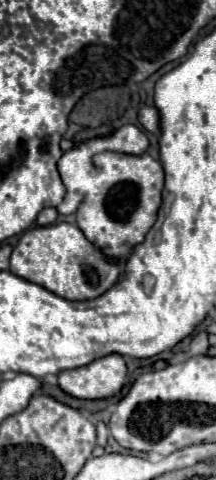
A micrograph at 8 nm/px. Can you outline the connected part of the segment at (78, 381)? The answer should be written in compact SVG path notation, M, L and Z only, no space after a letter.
M117 353L59 373L59 387L77 399L105 399L121 391L127 379L125 359Z

